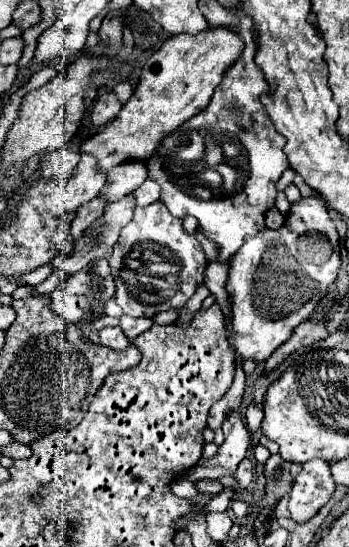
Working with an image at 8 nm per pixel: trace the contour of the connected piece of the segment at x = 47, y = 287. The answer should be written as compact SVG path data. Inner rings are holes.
M52 271L52 275L44 281L44 283L40 283L38 287L36 287L36 293L46 293L46 295L50 295L50 293L54 293L56 291L56 287L62 283L62 275L58 273L58 271Z

